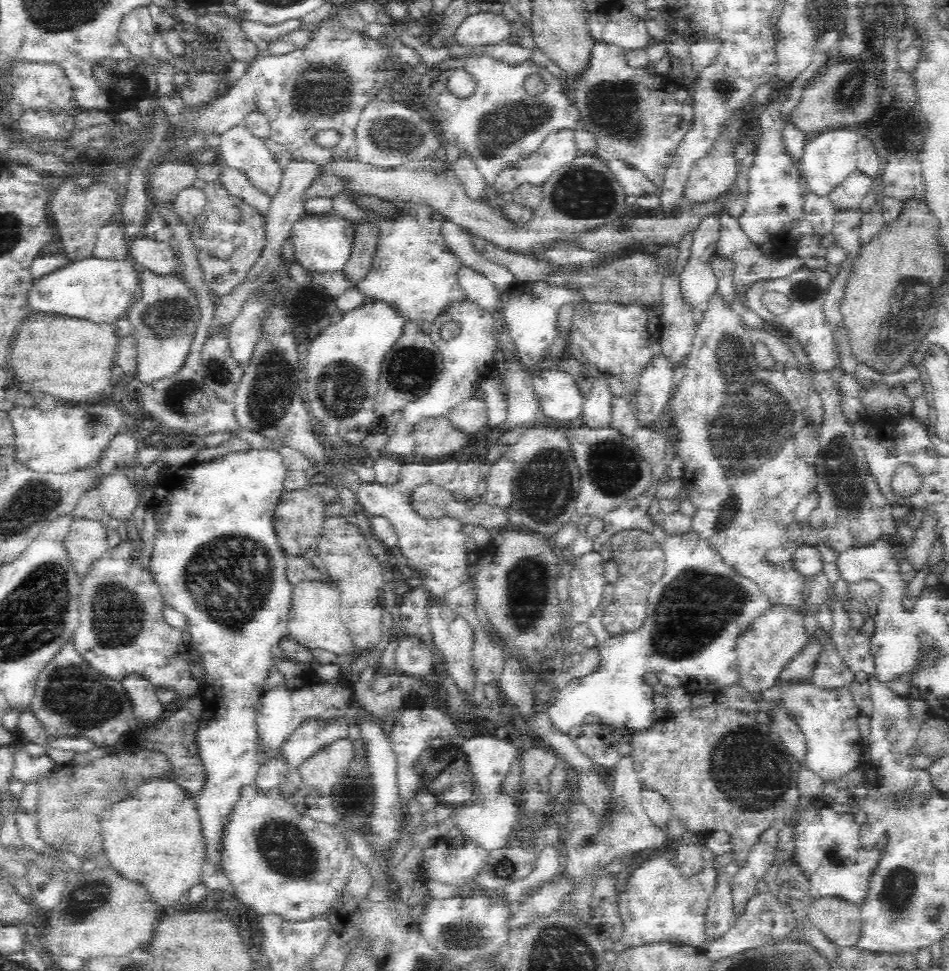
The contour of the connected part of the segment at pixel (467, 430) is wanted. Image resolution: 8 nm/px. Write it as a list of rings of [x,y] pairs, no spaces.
[[[474,397],[459,402],[444,416],[454,428],[465,434],[474,434],[487,426],[485,401]]]

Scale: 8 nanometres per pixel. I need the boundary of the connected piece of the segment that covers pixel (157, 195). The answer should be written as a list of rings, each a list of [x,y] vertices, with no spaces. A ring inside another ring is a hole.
[[[162,163],[154,167],[150,179],[150,198],[169,205],[181,190],[190,188],[196,177],[196,166]]]

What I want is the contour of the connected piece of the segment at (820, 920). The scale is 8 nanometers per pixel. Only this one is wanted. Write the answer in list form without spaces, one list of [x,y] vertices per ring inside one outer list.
[[[825,896],[809,902],[810,925],[820,929],[833,943],[853,947],[861,933],[860,905]]]

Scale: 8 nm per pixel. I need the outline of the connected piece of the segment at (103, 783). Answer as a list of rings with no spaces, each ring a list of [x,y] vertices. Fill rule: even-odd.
[[[142,748],[96,759],[86,766],[58,767],[50,776],[37,782],[37,830],[40,838],[56,849],[72,852],[76,856],[80,852],[86,854],[96,850],[92,857],[96,859],[103,855],[99,830],[100,812],[108,804],[136,794],[141,786],[160,780],[176,783],[176,771],[172,763],[162,752]],[[120,775],[128,775],[126,784],[117,782]]]

